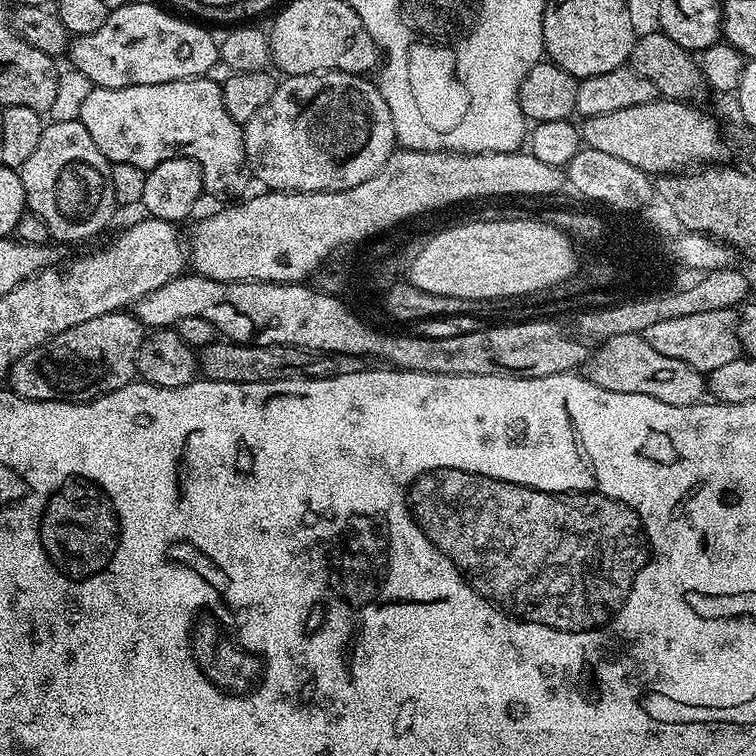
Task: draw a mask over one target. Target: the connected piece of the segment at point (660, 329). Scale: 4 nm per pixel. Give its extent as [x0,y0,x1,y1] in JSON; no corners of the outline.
[642,309,741,373]

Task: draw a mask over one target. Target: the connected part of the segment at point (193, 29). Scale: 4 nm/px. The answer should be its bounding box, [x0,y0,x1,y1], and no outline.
[66,2,220,88]

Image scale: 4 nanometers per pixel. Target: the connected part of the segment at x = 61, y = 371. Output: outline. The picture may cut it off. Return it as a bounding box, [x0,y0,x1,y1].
[7,311,146,402]

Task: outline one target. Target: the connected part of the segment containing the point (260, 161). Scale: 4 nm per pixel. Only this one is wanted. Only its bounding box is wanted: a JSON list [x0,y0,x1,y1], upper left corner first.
[242,72,397,192]

